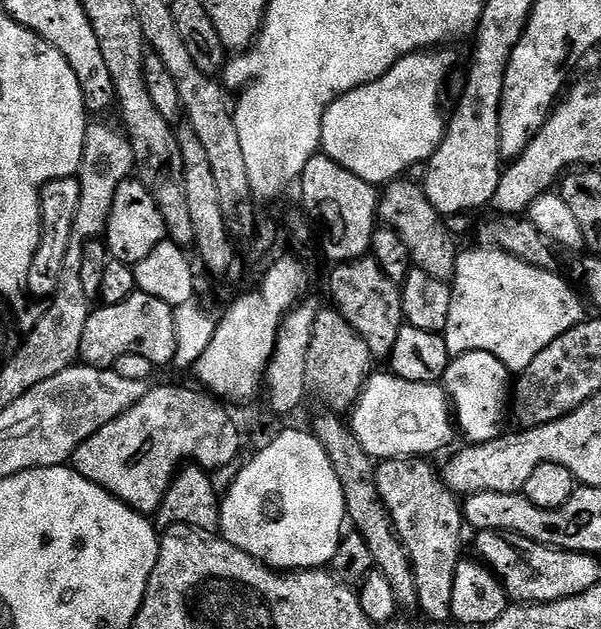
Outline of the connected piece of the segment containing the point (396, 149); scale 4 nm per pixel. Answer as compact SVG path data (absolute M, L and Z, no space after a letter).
M448 49L403 55L382 77L329 105L322 117L320 151L373 185L387 185L399 180L403 171L427 164L444 135L446 115L440 112L440 90L451 67Z

